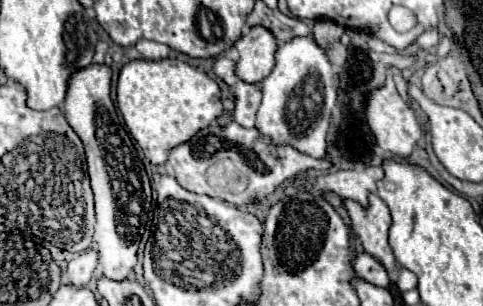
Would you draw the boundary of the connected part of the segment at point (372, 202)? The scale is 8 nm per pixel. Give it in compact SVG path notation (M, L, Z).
M368 196L368 208L362 204L348 200L346 204L350 218L352 218L352 230L362 240L362 246L368 254L376 256L388 272L396 268L396 260L392 256L392 250L388 246L388 208L386 204L376 196Z

